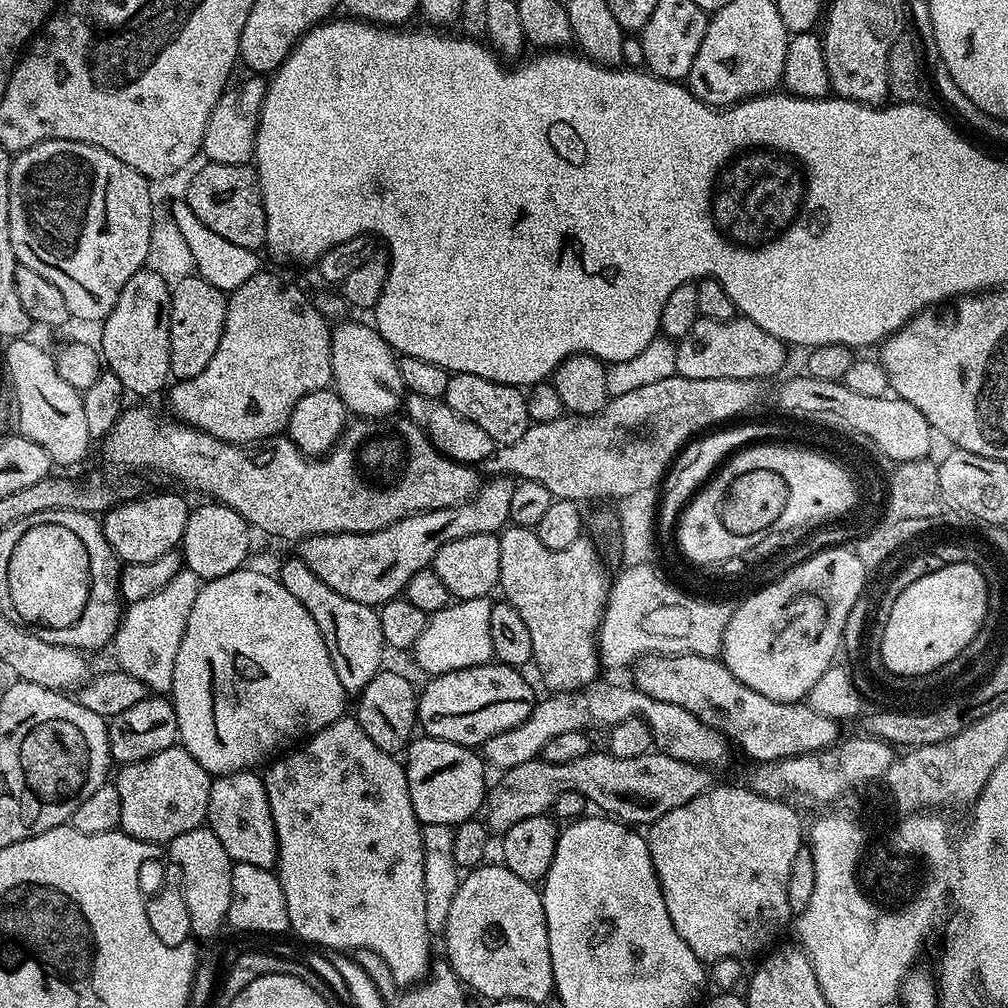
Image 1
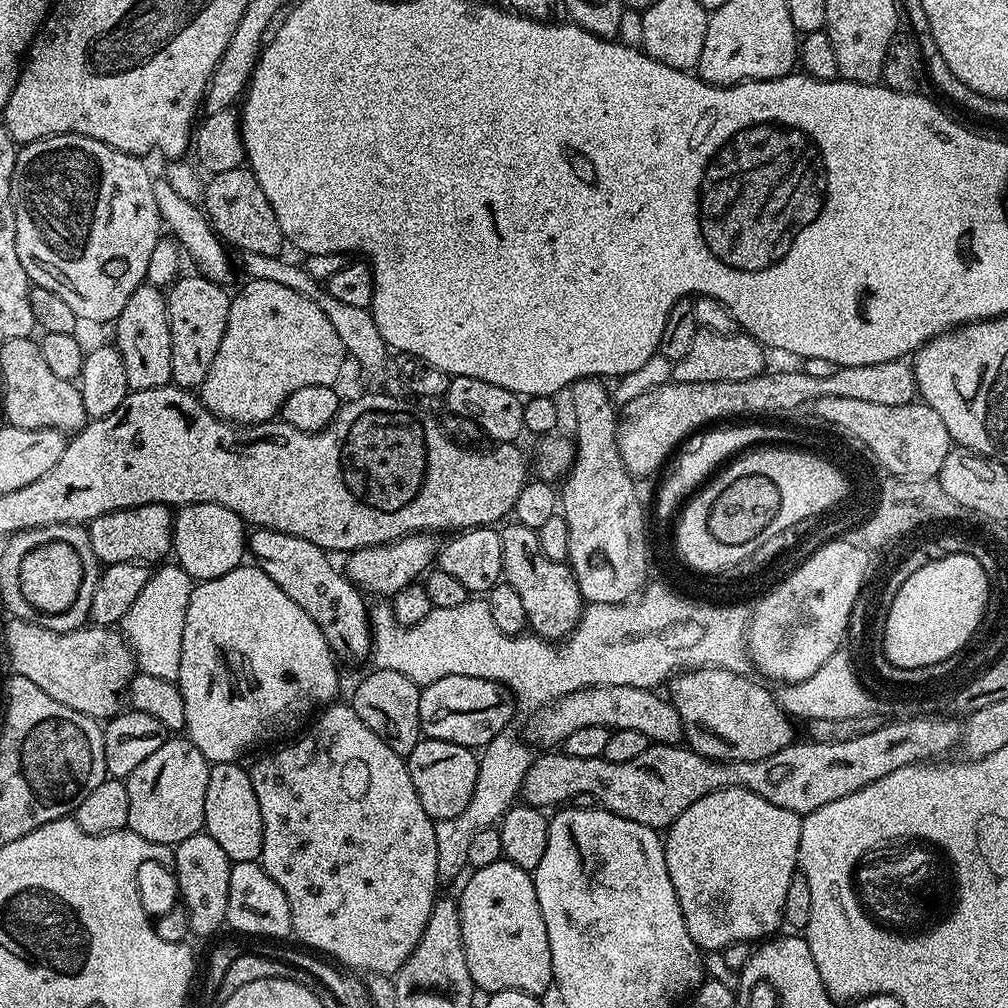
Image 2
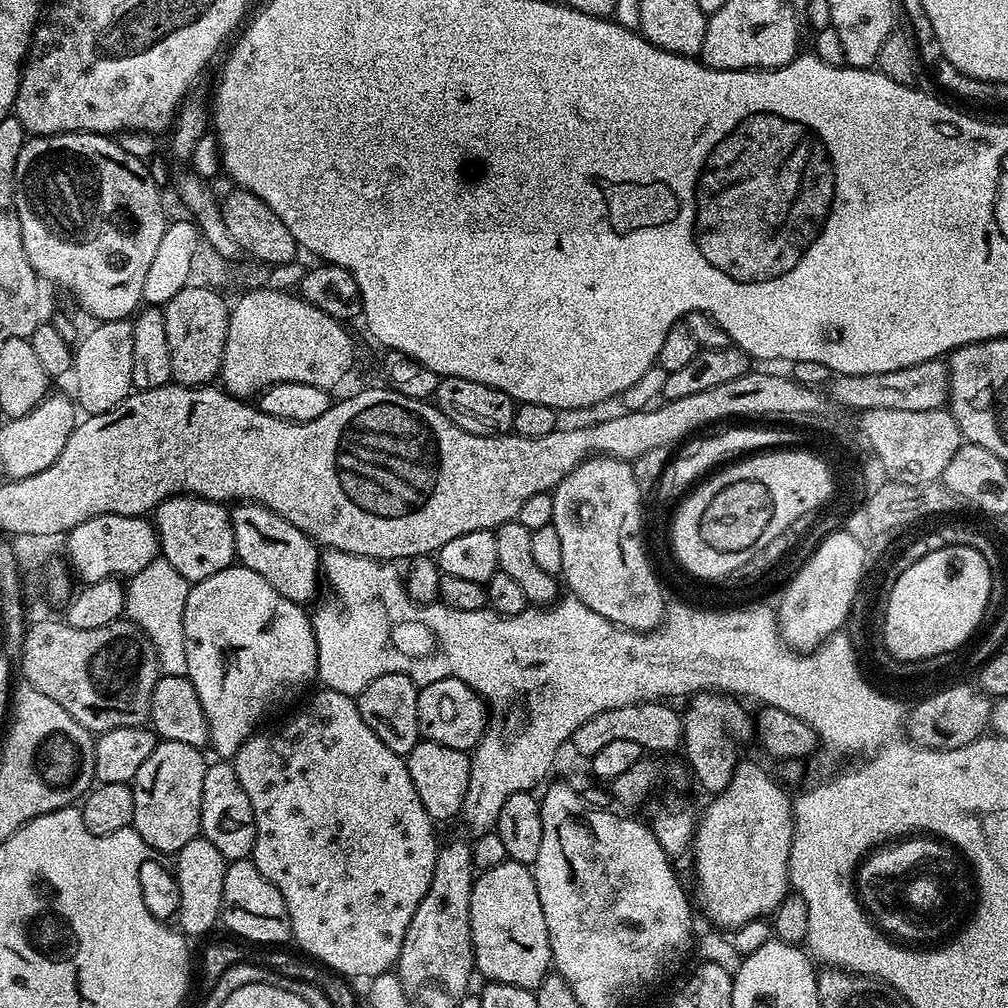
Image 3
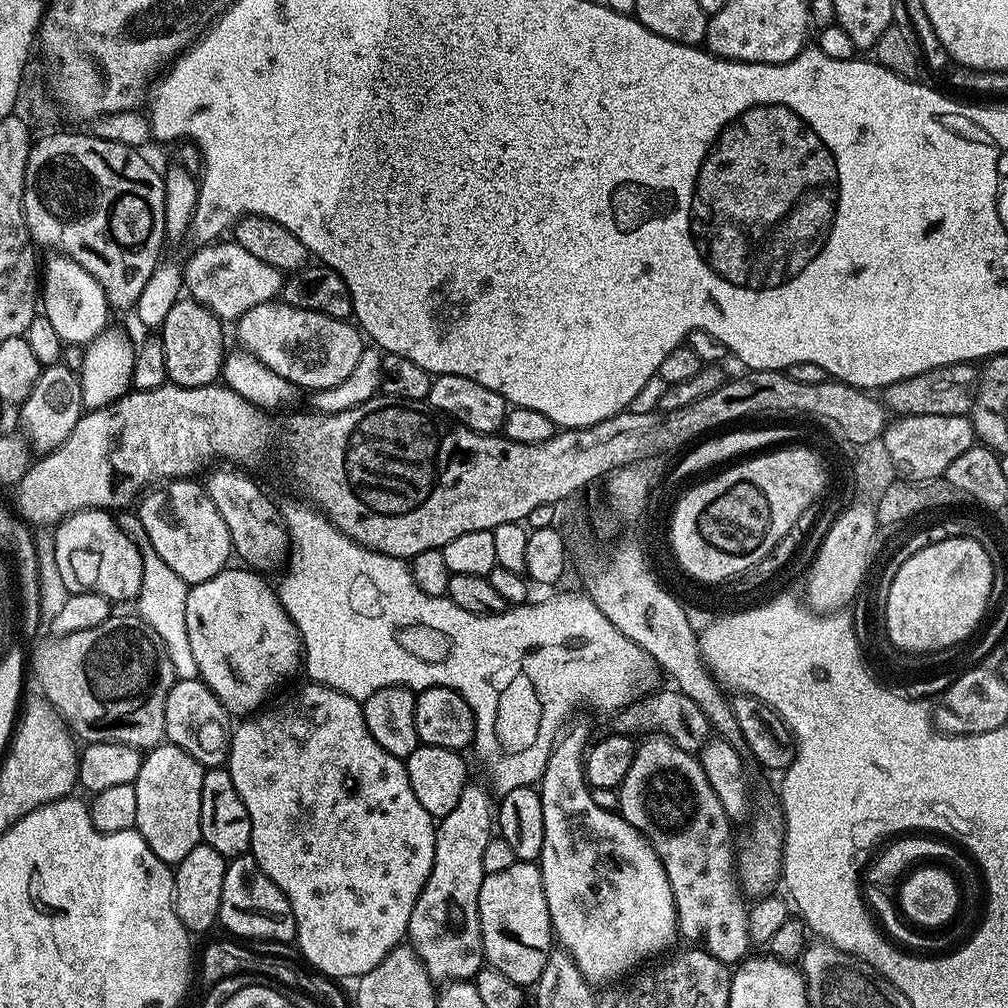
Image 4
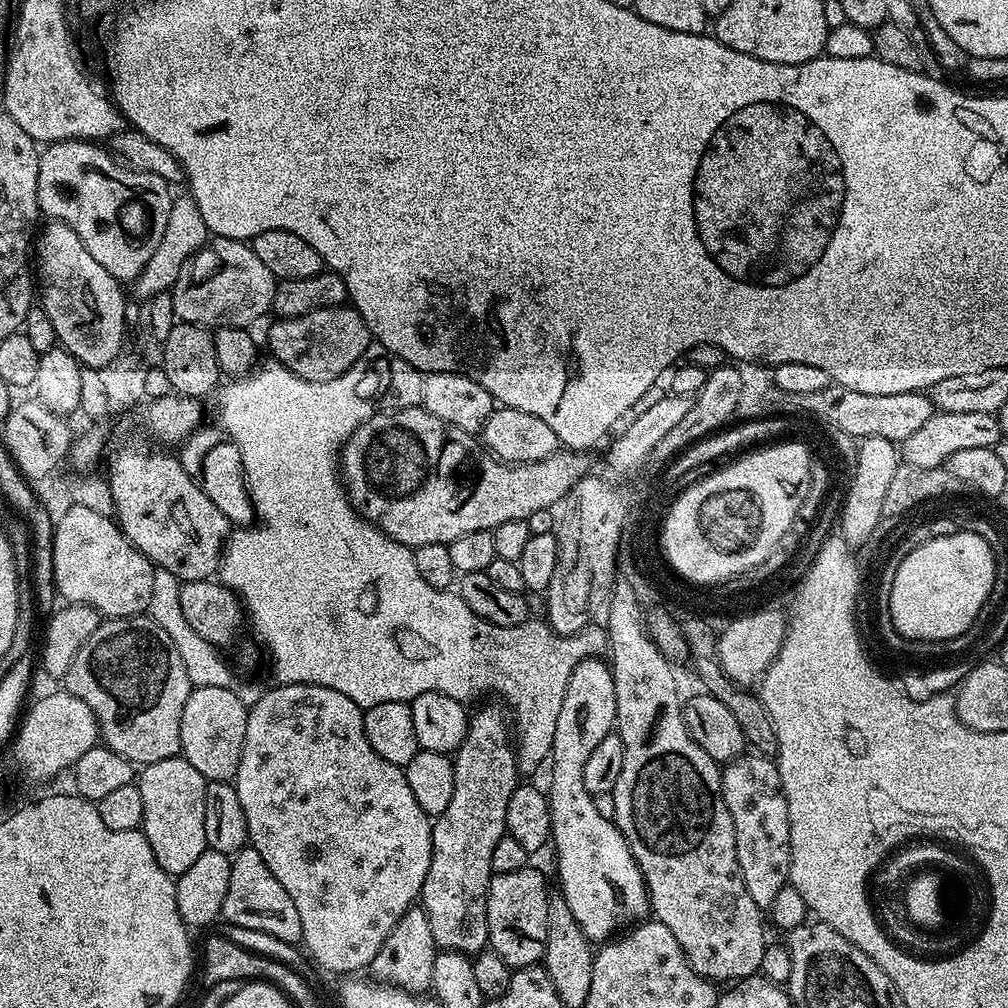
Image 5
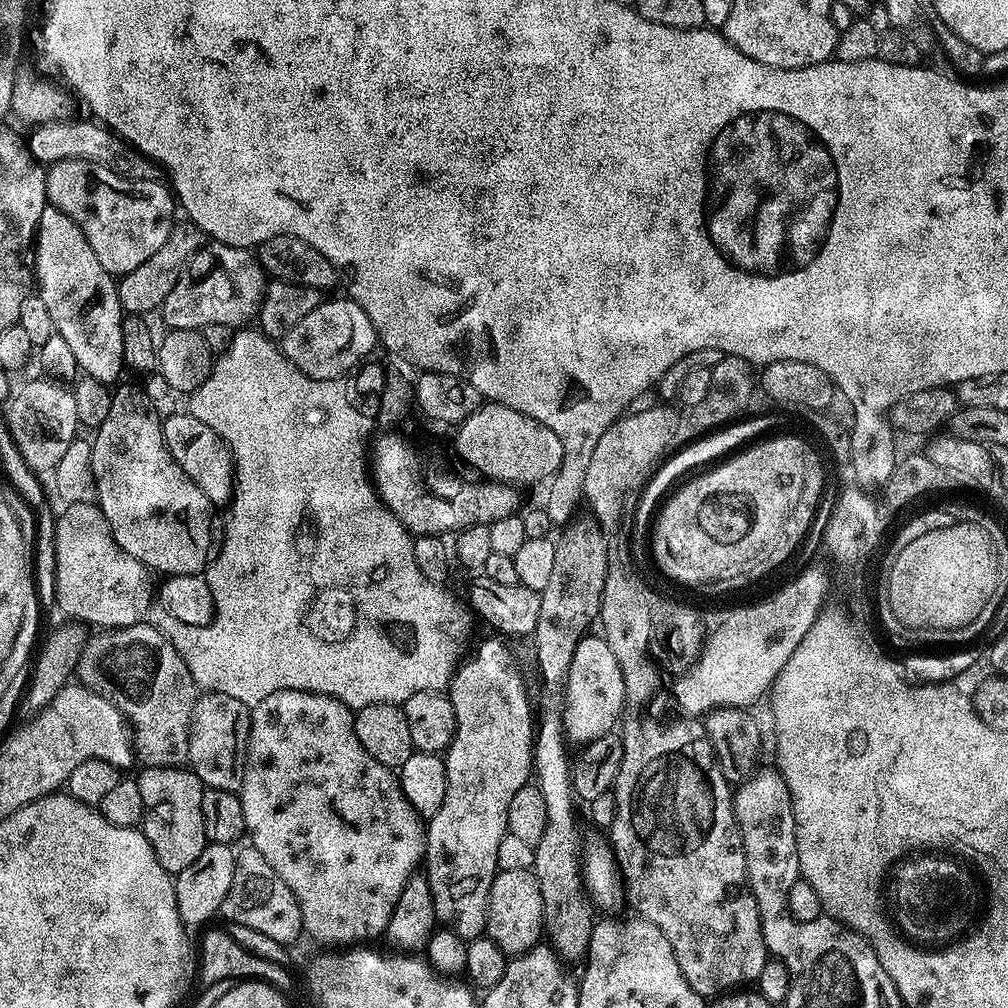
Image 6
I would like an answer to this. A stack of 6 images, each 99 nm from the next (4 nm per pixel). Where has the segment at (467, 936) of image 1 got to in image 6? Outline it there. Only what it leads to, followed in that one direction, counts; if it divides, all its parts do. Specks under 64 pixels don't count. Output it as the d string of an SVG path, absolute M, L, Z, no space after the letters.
M526 870L497 871L488 895L488 926L486 934L509 957L529 952L535 944L541 943L544 931L544 907L542 906L542 890L538 890L536 874Z

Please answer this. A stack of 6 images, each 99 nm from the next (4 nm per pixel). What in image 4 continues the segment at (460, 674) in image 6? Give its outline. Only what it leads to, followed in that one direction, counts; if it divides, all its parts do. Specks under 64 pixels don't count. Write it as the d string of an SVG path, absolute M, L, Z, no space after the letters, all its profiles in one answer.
M470 782L462 790L458 806L454 806L454 810L450 810L450 814L446 814L439 821L434 846L434 866L430 870L430 878L426 878L422 894L418 894L414 914L410 914L407 939L419 953L420 960L436 982L471 981L486 964L482 946L482 926L478 914L478 890L482 890L482 882L486 875L482 866L482 853L486 850L486 842L490 842L494 835L494 796L489 792L479 788L476 782Z

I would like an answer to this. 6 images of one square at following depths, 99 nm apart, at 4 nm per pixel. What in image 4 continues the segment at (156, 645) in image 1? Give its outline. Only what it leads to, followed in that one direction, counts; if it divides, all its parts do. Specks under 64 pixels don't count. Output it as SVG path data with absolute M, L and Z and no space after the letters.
M117 511L115 518L117 526L140 547L140 553L142 554L142 586L138 597L138 605L140 604L138 615L140 619L150 626L154 626L154 630L158 630L158 634L162 638L162 642L166 642L170 662L174 662L177 677L181 680L197 679L200 670L198 662L194 660L194 654L190 652L190 646L188 645L186 614L184 613L184 595L188 592L189 585L185 584L182 578L178 578L178 574L170 572L166 562L162 562L162 558L156 556L150 538L135 511Z

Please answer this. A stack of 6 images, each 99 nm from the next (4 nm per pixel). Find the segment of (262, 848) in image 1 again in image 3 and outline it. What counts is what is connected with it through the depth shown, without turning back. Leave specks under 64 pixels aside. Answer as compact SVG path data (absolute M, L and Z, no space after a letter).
M220 758L208 764L206 778L202 778L202 810L200 811L200 830L203 839L208 840L224 856L225 861L247 860L254 850L256 827L254 810L242 782L238 782L235 763Z

